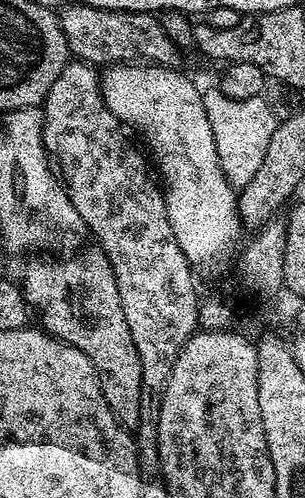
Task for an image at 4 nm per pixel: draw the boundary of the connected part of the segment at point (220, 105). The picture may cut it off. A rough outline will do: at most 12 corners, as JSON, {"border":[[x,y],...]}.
{"border":[[262,97],[204,98],[222,171],[255,176],[276,124]]}

